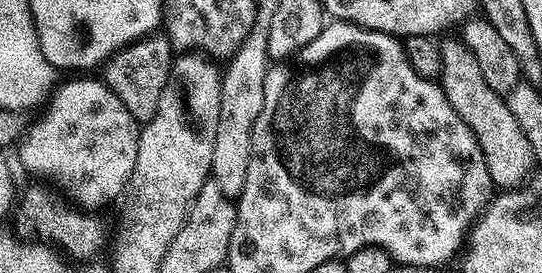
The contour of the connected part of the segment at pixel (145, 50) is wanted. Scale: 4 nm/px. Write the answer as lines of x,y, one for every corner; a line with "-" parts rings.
146,36
125,46
104,63
103,81
106,86
123,100
123,108
131,112
131,116
138,124
150,122
159,108
159,100
165,95
166,86
170,85
173,73
173,59
175,47
168,37

